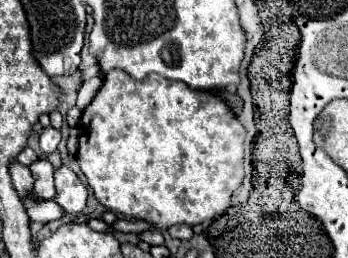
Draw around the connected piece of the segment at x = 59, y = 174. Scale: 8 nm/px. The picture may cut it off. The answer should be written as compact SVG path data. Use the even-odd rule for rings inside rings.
M66 166L58 168L54 172L54 180L56 180L56 202L64 208L64 212L70 214L78 214L84 210L86 206L86 186L80 182L80 178Z

